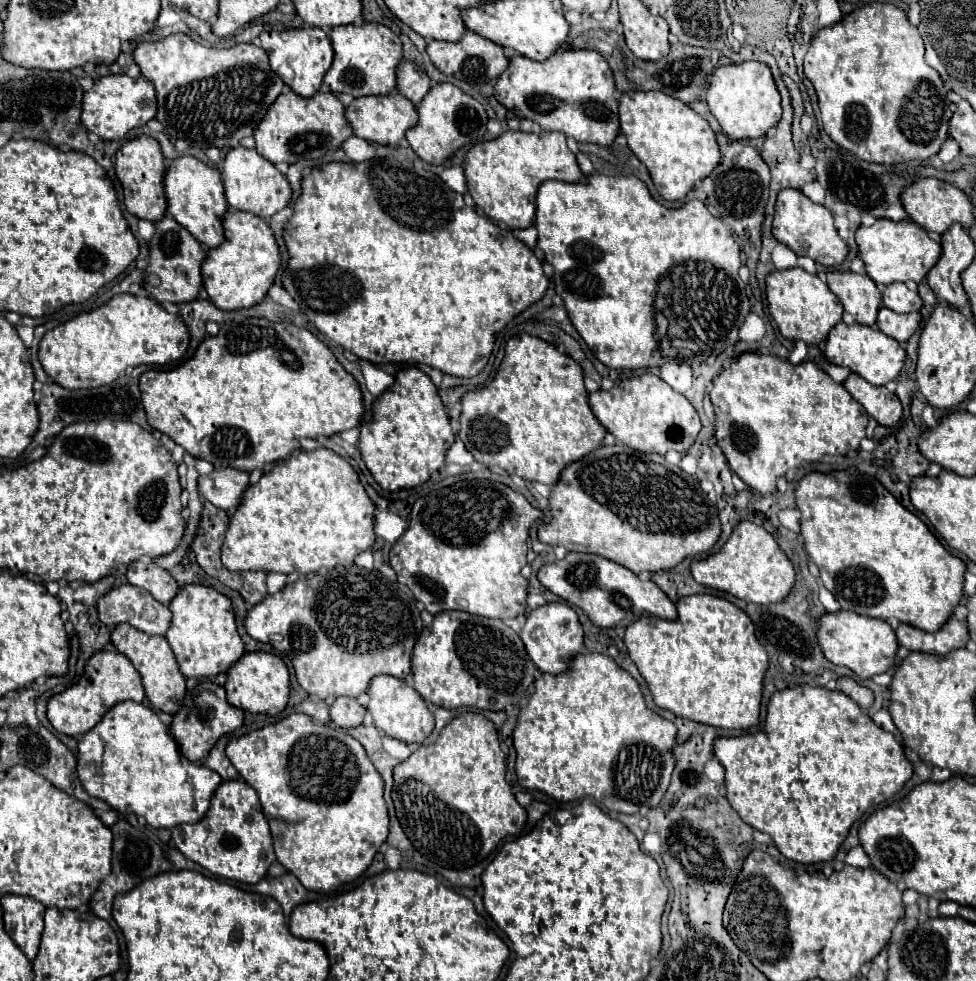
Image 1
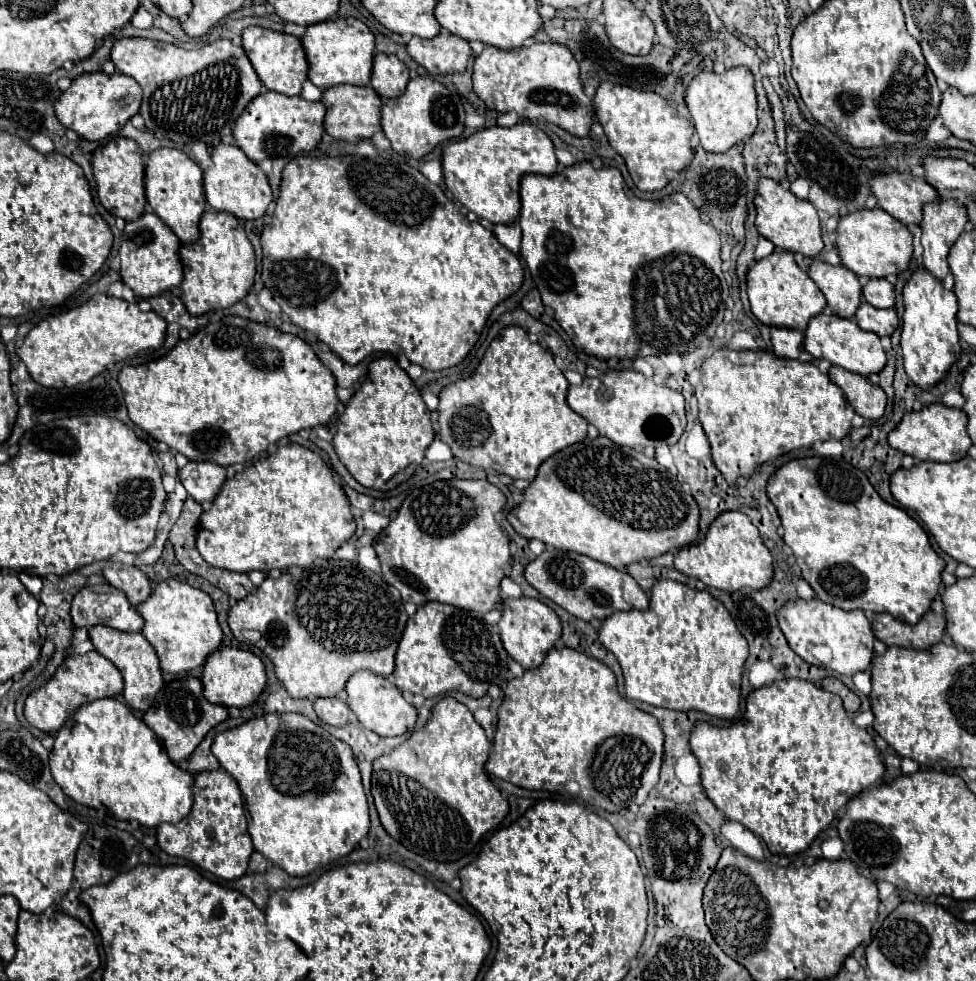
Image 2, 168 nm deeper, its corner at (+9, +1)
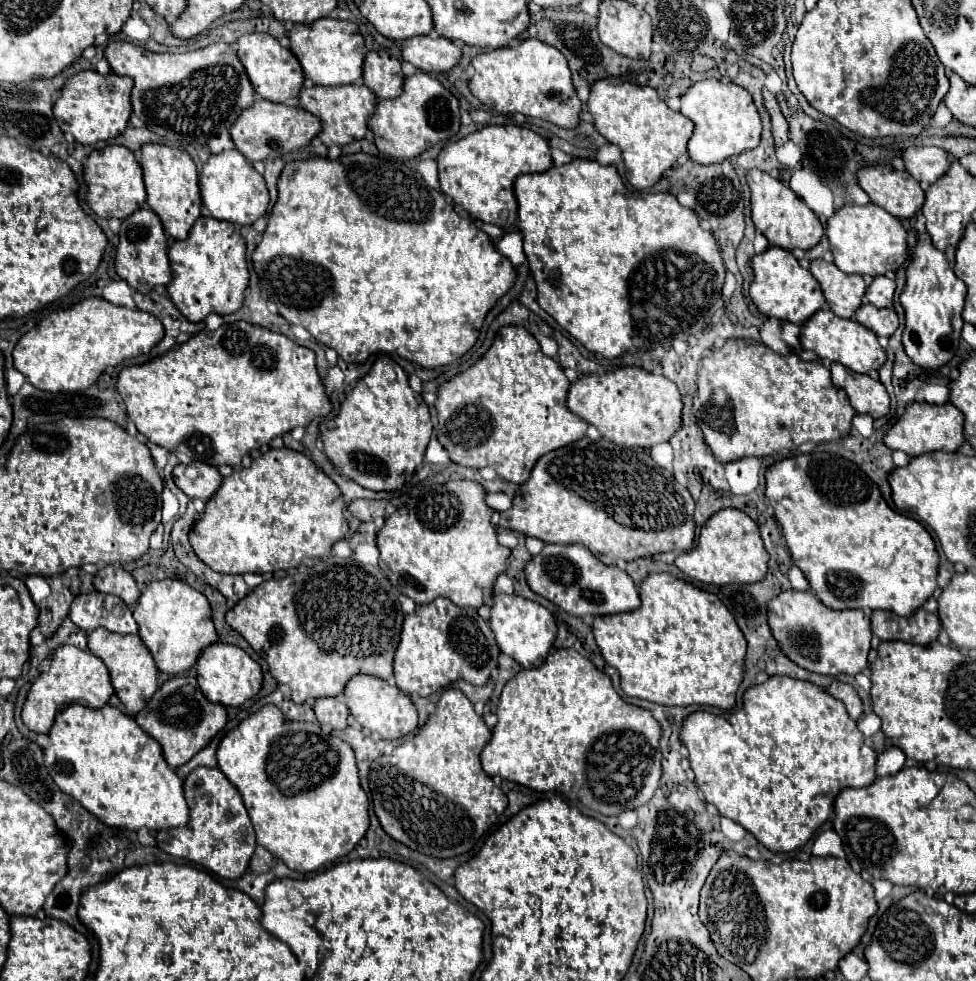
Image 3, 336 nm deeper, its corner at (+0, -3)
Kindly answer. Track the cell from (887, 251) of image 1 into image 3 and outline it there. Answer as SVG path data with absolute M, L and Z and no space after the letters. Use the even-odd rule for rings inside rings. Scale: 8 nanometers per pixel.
M846 205L828 219L826 235L830 241L830 251L834 255L834 265L844 273L860 275L886 275L894 273L908 259L908 233L900 219L892 217L878 205Z

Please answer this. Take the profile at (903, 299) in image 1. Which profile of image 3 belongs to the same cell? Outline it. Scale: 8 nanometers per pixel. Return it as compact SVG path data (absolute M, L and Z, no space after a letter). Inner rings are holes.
M880 275L880 277L874 277L872 285L866 289L866 299L876 305L878 309L882 307L892 307L892 297L894 297L894 291L896 291L896 283L886 277L886 275Z

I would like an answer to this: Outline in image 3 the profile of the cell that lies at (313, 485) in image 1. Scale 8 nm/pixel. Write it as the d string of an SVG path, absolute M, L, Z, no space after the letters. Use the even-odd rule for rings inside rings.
M284 447L284 449L270 449L270 451L266 451L264 455L260 455L258 459L254 459L250 467L234 469L234 473L232 473L230 477L224 477L222 487L218 489L216 497L212 497L212 499L206 503L206 511L196 519L196 523L194 523L192 531L190 531L190 543L192 543L194 551L196 551L196 555L198 555L208 567L212 567L212 569L216 569L216 571L220 571L220 573L240 573L240 575L244 575L244 573L248 573L248 571L252 571L252 573L274 573L274 571L278 571L278 569L288 571L288 569L296 569L304 559L320 559L320 557L326 557L326 555L332 553L332 545L334 545L336 541L344 539L344 537L348 535L348 531L350 531L350 529L348 529L348 521L346 521L346 517L344 517L344 511L346 511L346 503L344 503L344 499L342 499L342 493L340 493L338 485L336 485L310 457L306 457L304 453L292 451L292 449L288 449L288 447Z

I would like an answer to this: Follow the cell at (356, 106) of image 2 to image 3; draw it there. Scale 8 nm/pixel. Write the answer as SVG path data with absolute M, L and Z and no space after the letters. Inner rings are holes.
M340 85L340 87L310 87L300 91L300 105L322 121L320 139L326 147L348 145L352 139L364 139L368 133L368 119L374 115L378 97L364 85Z

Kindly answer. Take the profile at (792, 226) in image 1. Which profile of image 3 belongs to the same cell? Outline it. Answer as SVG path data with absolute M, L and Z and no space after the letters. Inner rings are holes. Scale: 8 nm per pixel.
M752 169L748 173L748 185L750 185L750 203L752 203L752 221L758 231L766 235L770 245L782 247L782 249L802 249L808 251L818 245L820 237L824 235L824 227L816 213L782 181L770 177L768 173L762 173L758 169Z

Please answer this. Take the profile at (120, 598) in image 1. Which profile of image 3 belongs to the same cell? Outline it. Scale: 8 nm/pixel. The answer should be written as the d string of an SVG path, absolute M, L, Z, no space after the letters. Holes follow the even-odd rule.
M100 591L78 595L72 601L68 617L86 633L96 627L114 633L138 633L138 623L134 621L130 607L120 603L114 595L104 595Z

